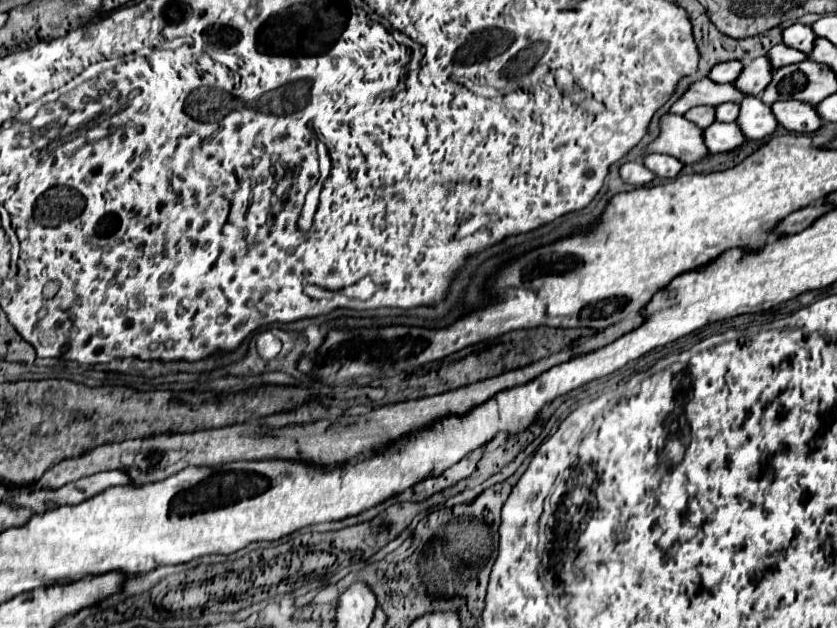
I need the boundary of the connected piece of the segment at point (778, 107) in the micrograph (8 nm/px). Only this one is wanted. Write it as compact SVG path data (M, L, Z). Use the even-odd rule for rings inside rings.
M775 101L771 105L775 119L791 133L813 133L819 129L819 113L815 111L813 105L809 103L799 103L799 101Z

